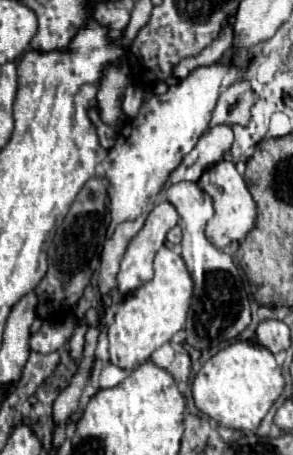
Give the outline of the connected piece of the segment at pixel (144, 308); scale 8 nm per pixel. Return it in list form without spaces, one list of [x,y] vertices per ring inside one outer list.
[[[160,248],[154,258],[154,278],[124,298],[116,310],[114,322],[108,328],[110,362],[122,370],[132,370],[132,366],[146,362],[154,350],[170,342],[170,338],[182,330],[190,308],[190,298],[192,278],[184,260],[170,248]]]

